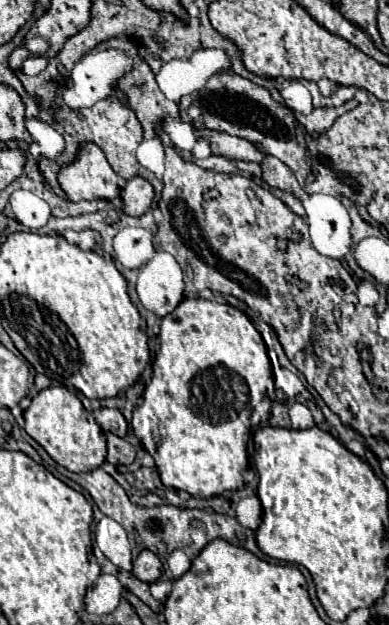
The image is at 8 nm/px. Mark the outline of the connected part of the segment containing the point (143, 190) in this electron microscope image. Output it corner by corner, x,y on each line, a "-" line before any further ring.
137,176
127,182
123,188
123,210
129,216
141,216
151,208
151,202
155,198
155,190
151,182

